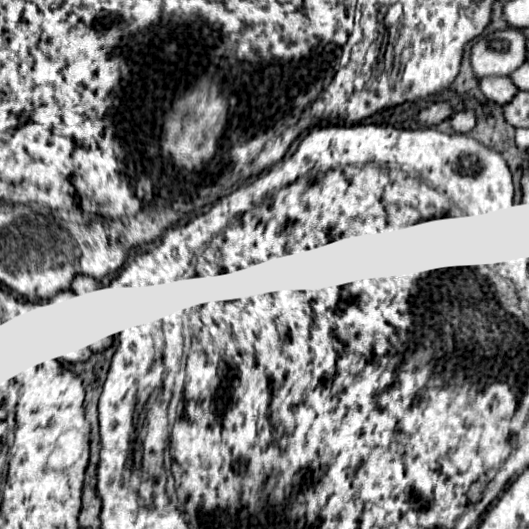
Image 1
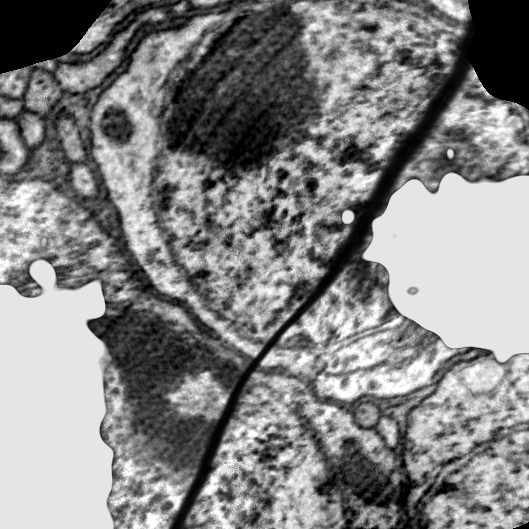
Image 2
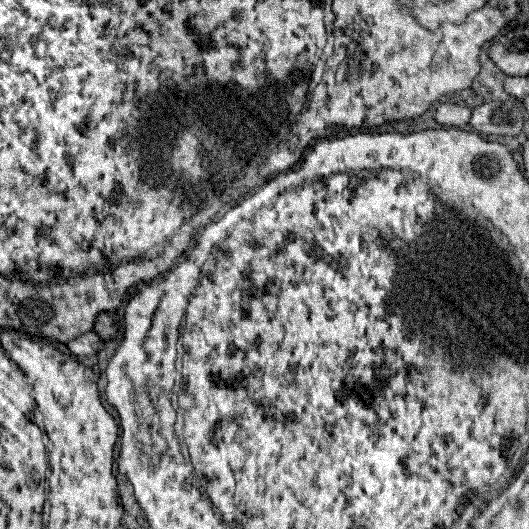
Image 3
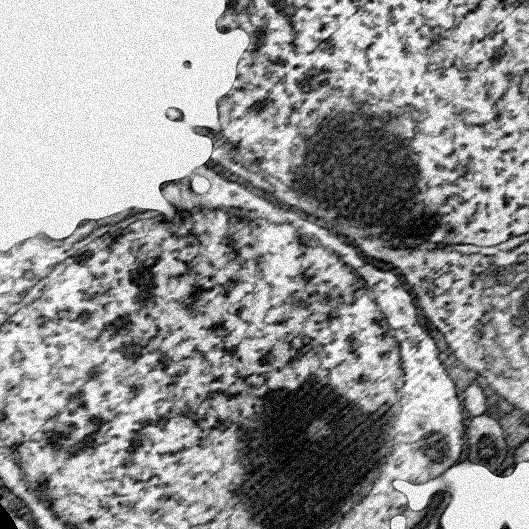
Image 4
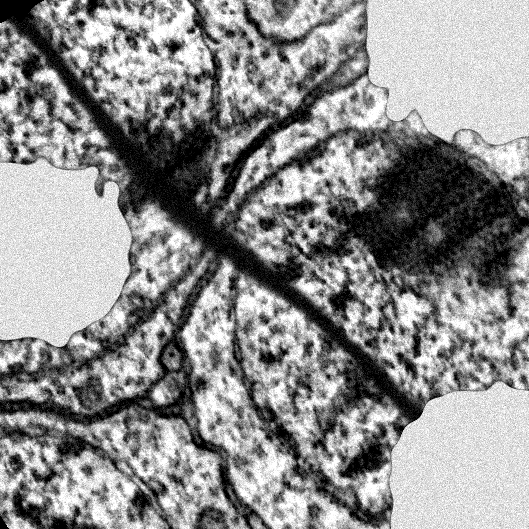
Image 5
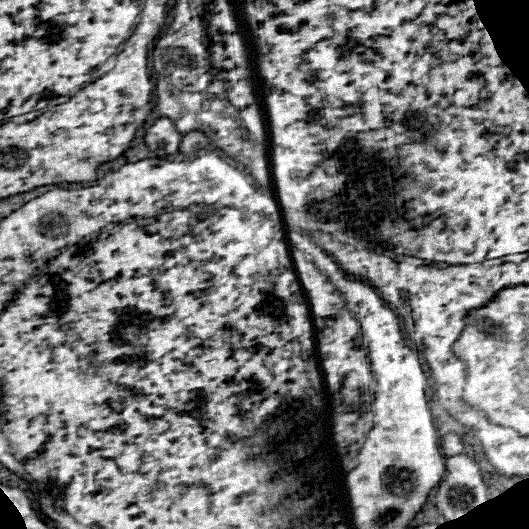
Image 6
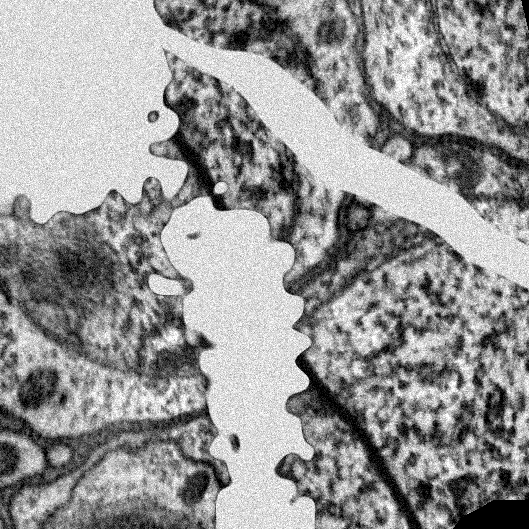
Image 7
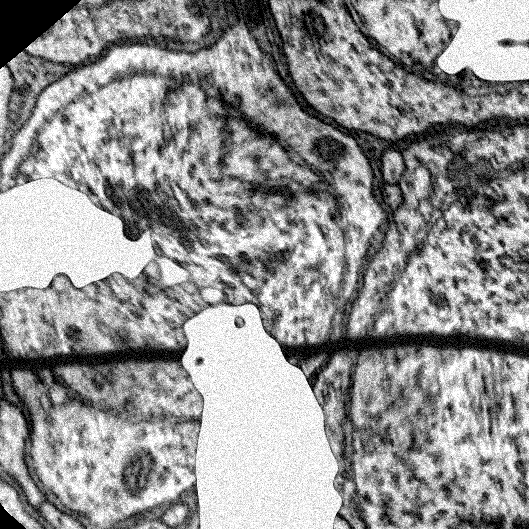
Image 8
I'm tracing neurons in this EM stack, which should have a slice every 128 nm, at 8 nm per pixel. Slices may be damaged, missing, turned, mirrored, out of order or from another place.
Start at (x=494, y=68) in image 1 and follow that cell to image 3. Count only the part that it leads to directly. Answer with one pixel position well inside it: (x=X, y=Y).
(x=518, y=54)

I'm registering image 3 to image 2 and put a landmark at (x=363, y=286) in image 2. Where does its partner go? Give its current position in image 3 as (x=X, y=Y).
(x=224, y=370)

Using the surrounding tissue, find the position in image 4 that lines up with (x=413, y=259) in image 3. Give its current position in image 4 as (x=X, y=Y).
(x=322, y=402)

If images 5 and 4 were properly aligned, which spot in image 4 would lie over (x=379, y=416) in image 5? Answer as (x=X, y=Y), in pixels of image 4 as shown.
(x=92, y=352)

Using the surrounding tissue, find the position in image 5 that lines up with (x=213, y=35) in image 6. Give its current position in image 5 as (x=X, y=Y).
(x=68, y=361)

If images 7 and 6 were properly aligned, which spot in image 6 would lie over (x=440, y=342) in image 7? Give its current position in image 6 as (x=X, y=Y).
(x=278, y=69)

